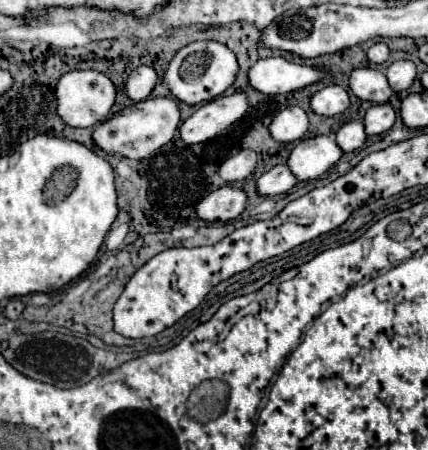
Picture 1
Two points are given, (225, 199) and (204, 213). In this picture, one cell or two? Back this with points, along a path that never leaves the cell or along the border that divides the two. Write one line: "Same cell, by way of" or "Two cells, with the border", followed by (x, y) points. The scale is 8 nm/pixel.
Same cell, by way of (217, 196)

